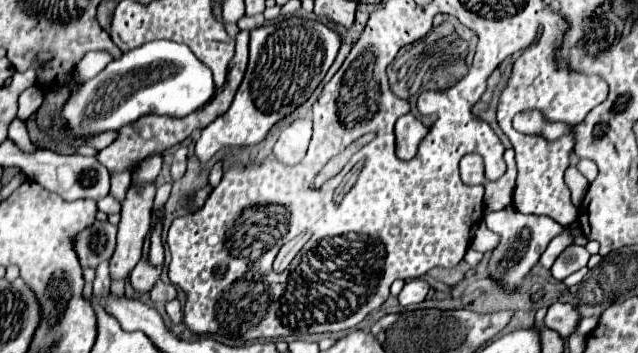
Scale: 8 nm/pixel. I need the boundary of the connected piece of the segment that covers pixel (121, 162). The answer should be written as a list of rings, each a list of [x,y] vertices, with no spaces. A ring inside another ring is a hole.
[[[242,30],[242,32],[236,36],[236,56],[232,58],[230,68],[228,68],[228,80],[226,80],[228,86],[224,84],[224,86],[214,94],[214,98],[212,98],[206,106],[202,106],[202,108],[196,110],[194,114],[188,114],[186,118],[166,118],[166,116],[154,116],[154,114],[142,116],[142,118],[138,118],[136,122],[126,124],[126,126],[122,126],[120,130],[116,130],[116,140],[114,140],[110,146],[106,146],[104,150],[98,150],[96,160],[98,160],[100,164],[104,164],[112,174],[124,172],[124,170],[132,170],[132,168],[138,166],[144,158],[148,158],[148,156],[152,156],[152,154],[162,154],[164,150],[168,150],[168,148],[172,148],[174,144],[178,144],[178,142],[182,142],[184,138],[188,138],[194,130],[202,130],[202,128],[208,126],[214,118],[218,118],[220,114],[224,114],[224,112],[230,108],[230,104],[232,104],[232,100],[234,100],[234,94],[236,94],[236,90],[238,90],[238,86],[240,86],[240,82],[242,82],[242,78],[244,78],[244,72],[246,72],[248,52],[250,52],[248,42],[250,42],[250,34]]]

